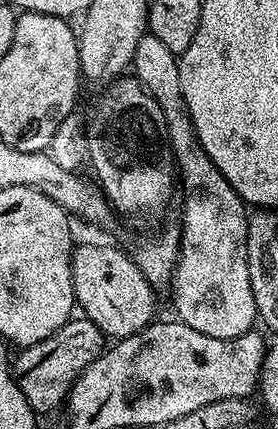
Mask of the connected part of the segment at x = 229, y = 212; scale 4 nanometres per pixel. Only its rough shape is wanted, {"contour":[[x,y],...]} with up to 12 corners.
{"contour":[[150,32],[130,69],[165,116],[183,198],[174,317],[256,325],[248,207],[195,134],[177,55]]}

